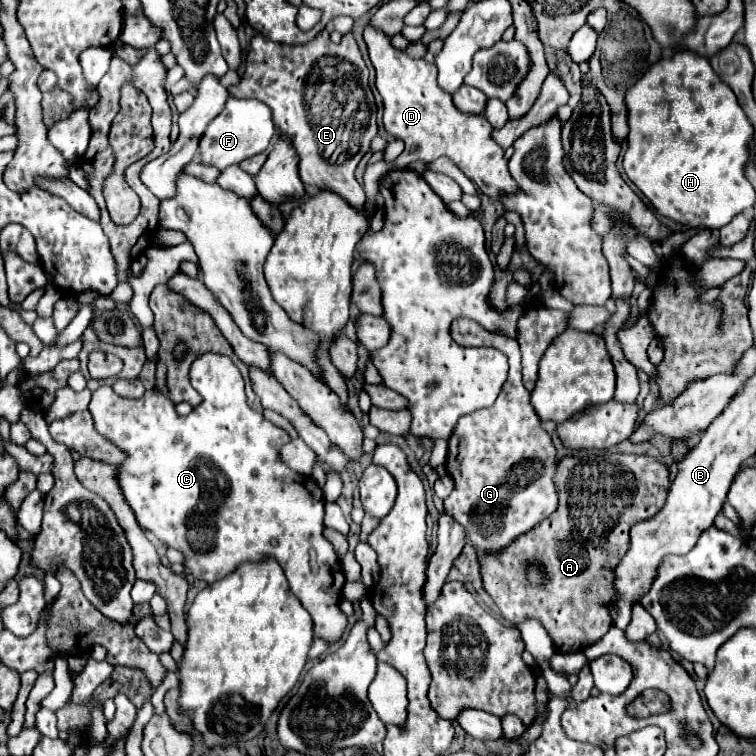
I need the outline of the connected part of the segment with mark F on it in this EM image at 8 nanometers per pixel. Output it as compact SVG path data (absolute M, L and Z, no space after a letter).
M228 99L224 111L216 119L212 119L200 139L200 161L220 171L228 165L238 165L242 159L266 151L270 139L274 137L274 131L272 111L268 109L268 105L250 99Z

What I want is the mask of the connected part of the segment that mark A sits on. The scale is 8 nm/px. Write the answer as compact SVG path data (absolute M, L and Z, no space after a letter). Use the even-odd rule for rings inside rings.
M584 451L558 461L556 487L560 491L558 509L544 523L516 539L500 559L480 559L480 563L484 589L508 622L517 625L522 618L536 617L548 631L556 651L574 653L600 641L612 627L608 611L600 607L600 599L608 599L608 571L616 567L628 547L628 529L660 511L670 481L666 465L652 457ZM530 561L540 561L544 567L544 581L538 587L532 587L528 579Z

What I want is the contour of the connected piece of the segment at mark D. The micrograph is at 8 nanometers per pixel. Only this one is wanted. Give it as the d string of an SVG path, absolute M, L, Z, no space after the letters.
M366 27L364 41L368 45L370 61L376 69L376 89L384 101L384 129L392 137L400 137L406 147L394 161L378 161L366 167L364 173L365 207L370 212L370 224L376 209L376 191L380 179L392 169L404 169L414 161L434 161L438 157L448 157L452 163L472 179L482 193L492 199L500 197L500 191L516 191L516 183L508 173L508 161L504 159L504 149L492 139L492 125L484 115L462 113L454 107L452 95L442 91L436 83L436 65L424 59L410 59L402 51L390 45L390 37Z

